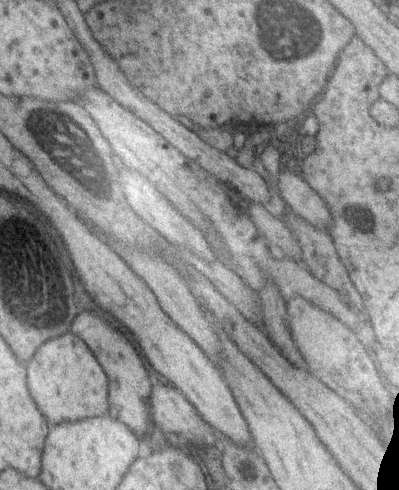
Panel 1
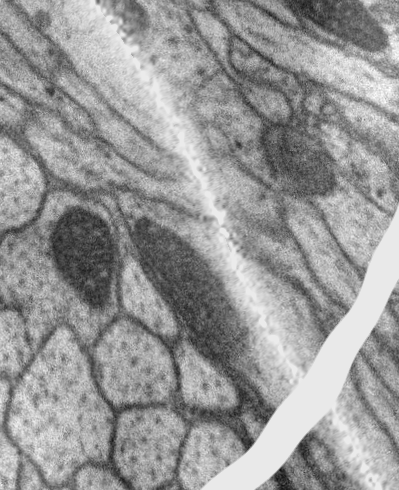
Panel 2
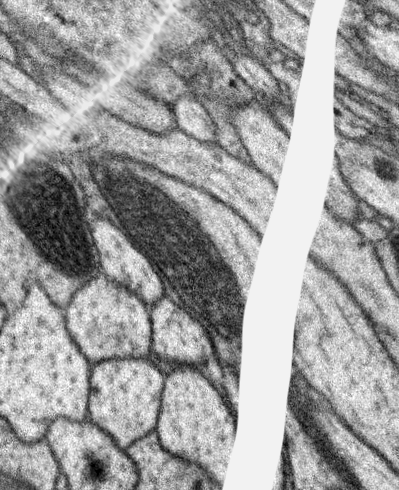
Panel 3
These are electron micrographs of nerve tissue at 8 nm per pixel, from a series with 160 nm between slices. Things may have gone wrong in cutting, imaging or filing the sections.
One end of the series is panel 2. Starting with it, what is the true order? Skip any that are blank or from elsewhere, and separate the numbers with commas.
2, 3, 1

